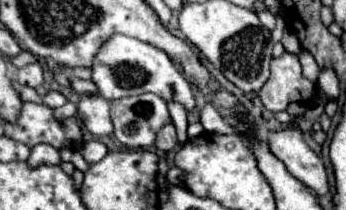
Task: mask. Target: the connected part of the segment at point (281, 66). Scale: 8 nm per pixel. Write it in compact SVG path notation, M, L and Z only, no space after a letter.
M284 52L280 58L272 60L270 78L258 92L262 104L270 112L286 110L290 102L308 102L314 98L316 86L314 82L302 76L302 68L298 56Z

